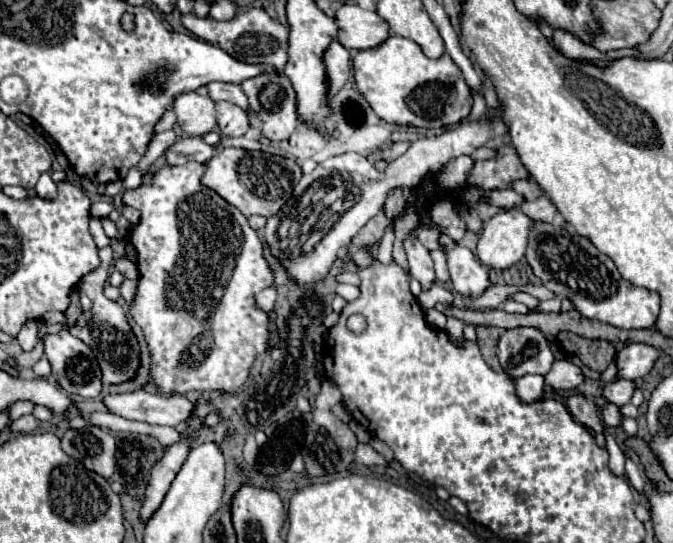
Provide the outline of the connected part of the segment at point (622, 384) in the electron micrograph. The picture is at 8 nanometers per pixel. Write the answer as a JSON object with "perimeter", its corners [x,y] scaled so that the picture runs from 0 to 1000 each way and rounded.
{"perimeter":[[[915,698],[909,705],[900,705],[895,713],[895,731],[903,738],[903,742],[912,742],[918,750],[936,742],[936,731],[942,724],[945,709],[939,702],[930,702],[930,698]]]}

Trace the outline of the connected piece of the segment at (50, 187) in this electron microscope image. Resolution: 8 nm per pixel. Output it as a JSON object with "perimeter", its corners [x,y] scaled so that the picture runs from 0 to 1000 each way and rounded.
{"perimeter":[[[71,315],[59,322],[59,330],[56,330],[56,337],[53,337],[51,348],[53,348],[53,359],[62,363],[62,366],[80,366],[83,363],[83,337],[77,333],[77,326],[74,326]]]}

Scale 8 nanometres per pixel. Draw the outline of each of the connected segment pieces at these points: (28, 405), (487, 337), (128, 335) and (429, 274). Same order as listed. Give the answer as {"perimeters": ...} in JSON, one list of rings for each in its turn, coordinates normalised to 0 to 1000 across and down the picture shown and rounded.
{"perimeters":[[[[24,738],[18,750],[15,750],[15,772],[27,772],[33,768],[36,761],[45,761],[51,753],[51,742],[48,738]]],[[[710,599],[707,613],[710,613],[710,635],[713,635],[713,646],[716,646],[716,657],[722,661],[722,669],[728,669],[728,676],[734,676],[734,683],[743,683],[746,676],[743,676],[740,654],[737,654],[740,624],[743,624],[743,606],[740,602]]],[[[152,455],[146,462],[149,470],[149,488],[146,495],[140,495],[137,503],[125,506],[122,517],[117,519],[116,529],[120,538],[125,538],[134,551],[137,551],[137,569],[134,573],[125,573],[116,591],[110,595],[110,621],[122,624],[143,654],[146,661],[146,672],[152,680],[152,702],[158,709],[163,705],[181,705],[181,702],[190,702],[193,694],[199,694],[205,672],[208,672],[208,643],[205,643],[205,628],[187,591],[187,580],[184,580],[184,569],[172,558],[172,554],[163,554],[160,547],[155,547],[152,532],[155,532],[155,521],[160,514],[160,499],[169,484],[166,477],[166,459],[163,455]]],[[[603,440],[600,462],[603,462],[603,473],[606,473],[612,510],[627,521],[627,532],[636,532],[648,514],[645,510],[645,484],[642,484],[636,459],[621,440]]]]}

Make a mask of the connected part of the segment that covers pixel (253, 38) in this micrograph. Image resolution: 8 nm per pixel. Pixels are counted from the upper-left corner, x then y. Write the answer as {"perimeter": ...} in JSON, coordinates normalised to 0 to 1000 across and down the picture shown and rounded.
{"perimeter":[[[374,13],[368,20],[357,20],[342,39],[321,39],[312,28],[297,35],[288,24],[270,28],[267,39],[282,61],[288,61],[291,68],[297,68],[309,79],[324,83],[327,90],[333,90],[339,101],[345,101],[348,109],[354,109],[360,116],[404,120],[413,131],[419,131],[428,112],[428,50],[407,39],[389,13]]]}

